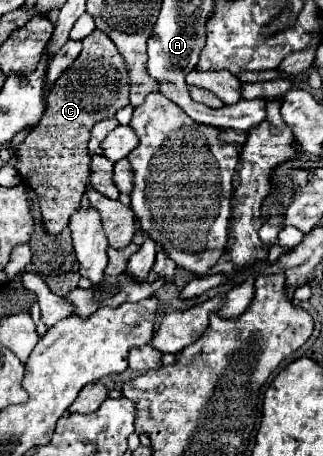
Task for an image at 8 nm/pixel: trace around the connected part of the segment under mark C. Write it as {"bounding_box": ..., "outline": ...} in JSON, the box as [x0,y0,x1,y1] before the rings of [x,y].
{"bounding_box":[16,30,130,234],"outline":[[[94,30],[82,44],[80,56],[54,82],[46,98],[44,118],[18,146],[16,170],[36,192],[42,220],[50,234],[60,234],[62,228],[68,226],[70,214],[80,208],[80,198],[90,176],[88,140],[94,124],[114,116],[120,108],[130,104],[128,68],[114,42],[104,32]]]}

